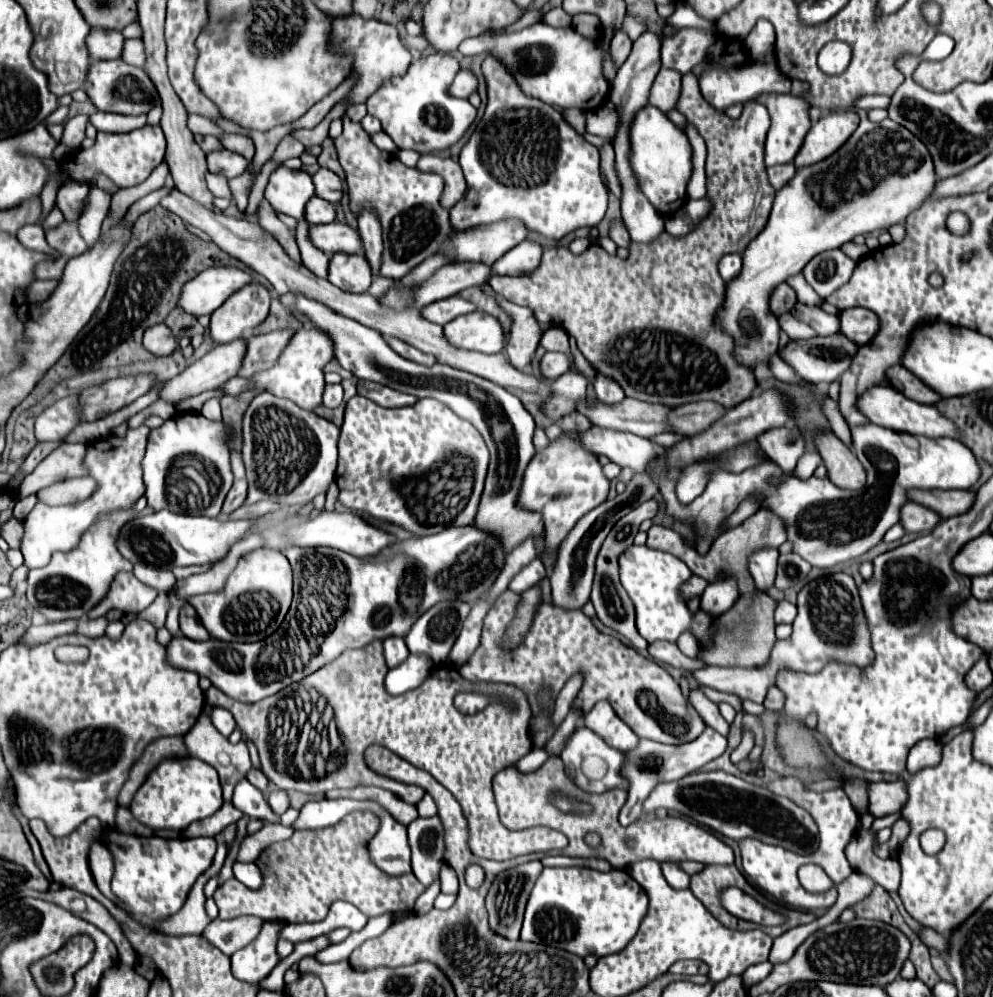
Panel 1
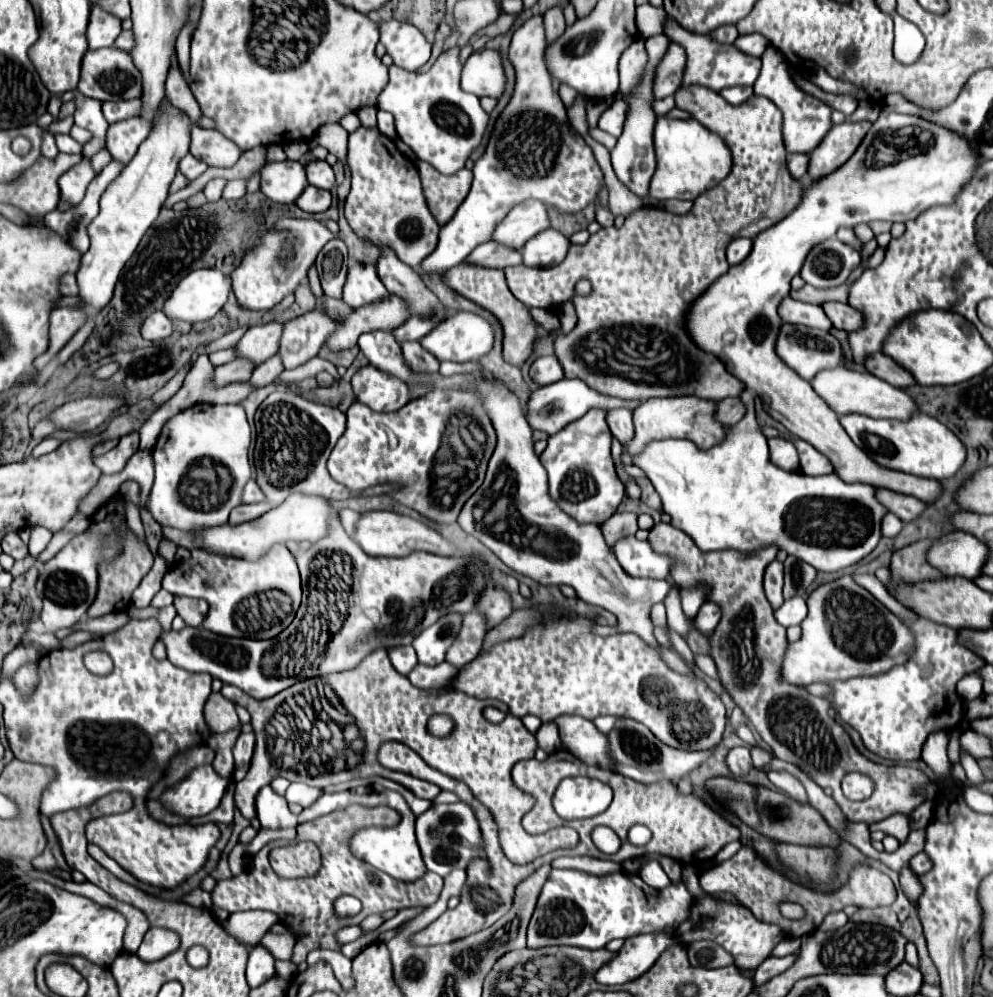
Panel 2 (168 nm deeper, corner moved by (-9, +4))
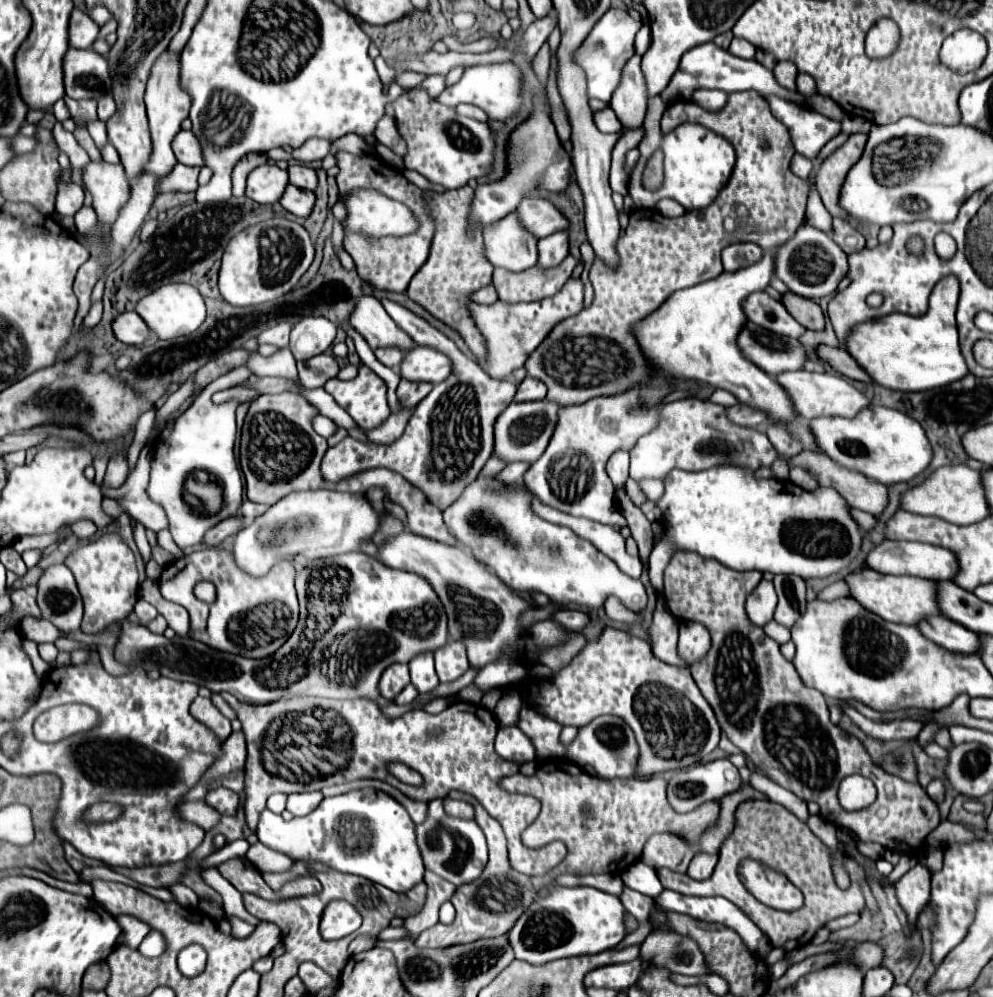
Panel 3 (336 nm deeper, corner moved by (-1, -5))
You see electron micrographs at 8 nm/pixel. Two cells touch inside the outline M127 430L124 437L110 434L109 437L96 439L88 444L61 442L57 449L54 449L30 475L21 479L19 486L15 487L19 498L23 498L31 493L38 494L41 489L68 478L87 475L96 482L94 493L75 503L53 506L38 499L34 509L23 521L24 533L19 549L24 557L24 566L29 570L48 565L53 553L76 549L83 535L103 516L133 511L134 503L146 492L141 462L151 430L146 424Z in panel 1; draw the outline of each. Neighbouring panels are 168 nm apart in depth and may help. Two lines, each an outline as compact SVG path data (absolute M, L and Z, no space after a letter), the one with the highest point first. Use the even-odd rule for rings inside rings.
M141 424L134 429L128 428L124 437L110 434L104 439L85 444L83 465L86 475L96 482L96 490L86 499L66 505L48 505L38 499L34 509L23 521L24 533L20 552L24 557L24 566L29 570L39 569L50 563L53 553L68 552L78 547L83 535L97 524L103 516L115 512L133 511L134 503L146 492L141 467L150 427Z
M61 442L30 475L21 479L21 484L15 487L17 495L23 498L31 493L38 494L61 480L85 476L84 456L85 444Z

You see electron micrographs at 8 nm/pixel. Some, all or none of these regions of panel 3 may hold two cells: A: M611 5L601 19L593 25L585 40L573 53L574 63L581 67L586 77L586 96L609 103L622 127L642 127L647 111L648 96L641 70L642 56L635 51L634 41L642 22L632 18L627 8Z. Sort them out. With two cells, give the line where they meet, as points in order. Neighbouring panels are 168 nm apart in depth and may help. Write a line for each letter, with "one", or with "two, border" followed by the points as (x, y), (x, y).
A: two, border (635, 52), (621, 68), (618, 83), (612, 91), (609, 102)

